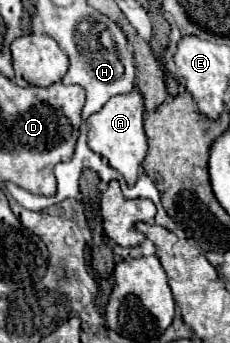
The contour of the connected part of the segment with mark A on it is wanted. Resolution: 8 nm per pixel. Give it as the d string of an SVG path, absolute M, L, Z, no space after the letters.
M136 89L132 93L112 97L98 113L90 115L86 121L88 147L94 153L98 153L100 157L104 157L112 169L122 173L128 187L132 187L136 183L140 165L142 165L142 161L146 157L146 149L148 149L142 121L144 121L144 101Z

